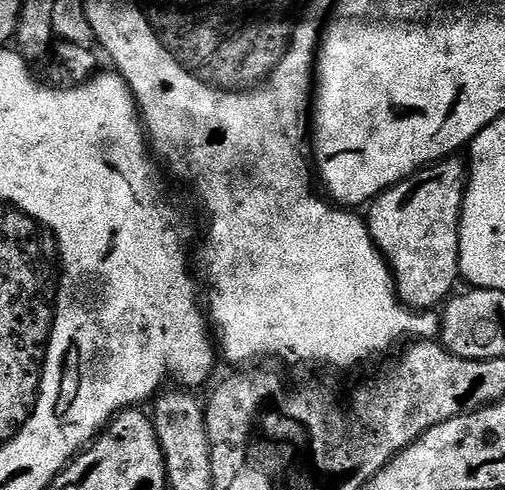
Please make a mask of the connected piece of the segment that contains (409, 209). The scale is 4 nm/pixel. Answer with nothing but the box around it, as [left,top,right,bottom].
[366,155,468,310]

